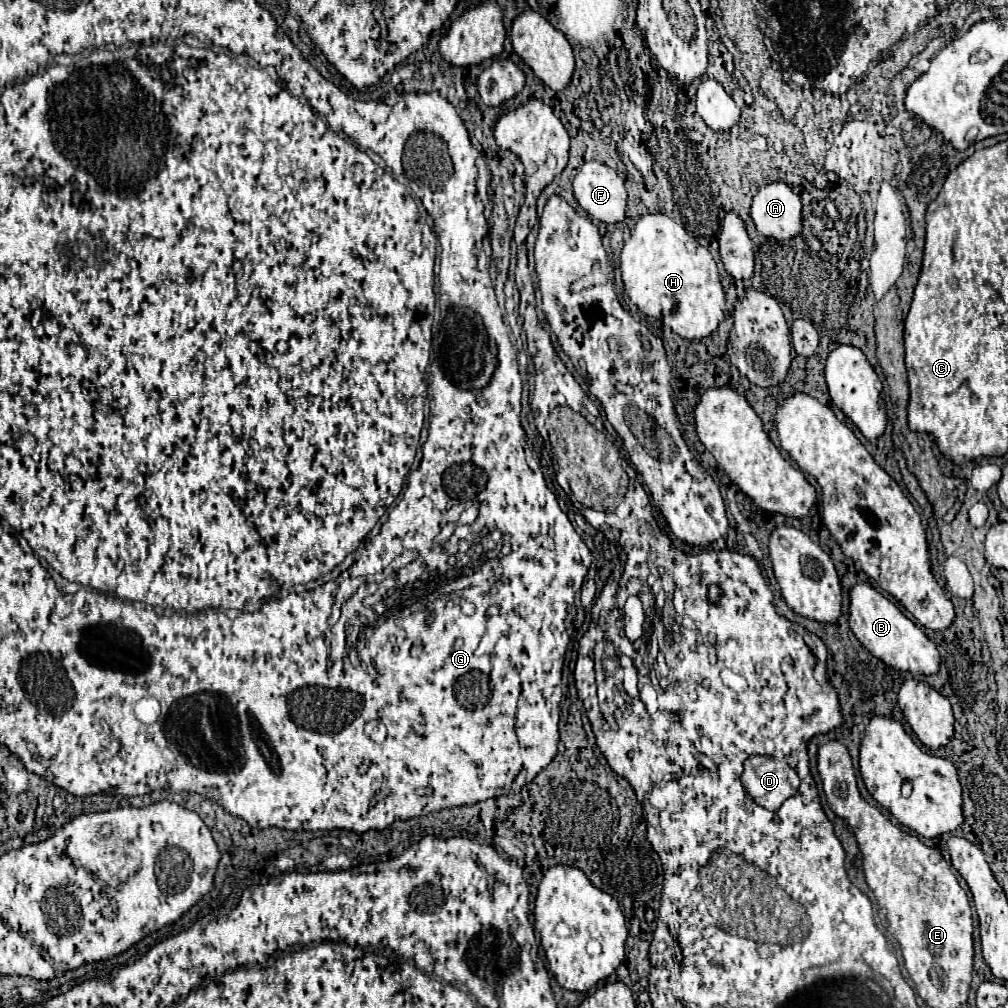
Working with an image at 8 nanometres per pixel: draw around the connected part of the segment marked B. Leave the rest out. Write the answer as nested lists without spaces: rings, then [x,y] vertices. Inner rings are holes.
[[[860,581],[850,587],[850,629],[856,635],[856,639],[862,643],[864,649],[868,649],[874,657],[884,661],[886,665],[898,669],[898,671],[910,671],[910,673],[924,673],[932,675],[938,671],[940,655],[936,645],[924,635],[920,627],[916,627],[890,599],[886,599],[882,593],[878,593],[868,581]]]

